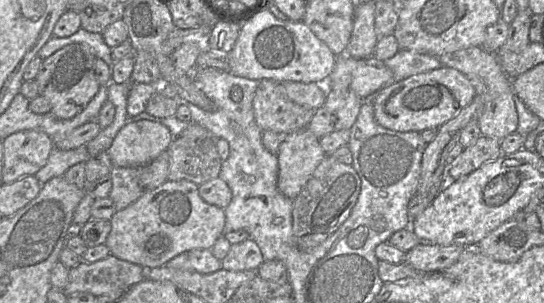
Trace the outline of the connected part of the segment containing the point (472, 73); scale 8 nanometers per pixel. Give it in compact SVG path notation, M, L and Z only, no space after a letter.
M470 47L455 52L446 53L437 57L444 67L453 68L464 74L473 85L476 97L482 101L482 113L478 119L478 125L482 136L495 138L502 141L508 135L515 133L518 128L518 114L514 100L512 81L501 68L495 53L489 53L483 47Z

